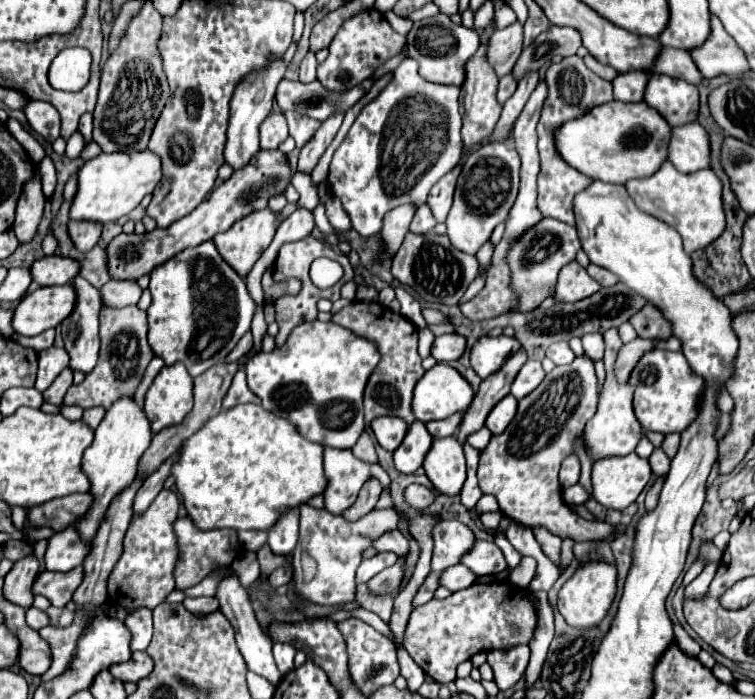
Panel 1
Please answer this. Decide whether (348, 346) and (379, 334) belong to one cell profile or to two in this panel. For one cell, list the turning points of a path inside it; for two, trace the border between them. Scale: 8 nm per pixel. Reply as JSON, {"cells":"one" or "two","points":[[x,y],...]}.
{"cells":"two","points":[[334,323],[349,329],[354,336],[363,337],[364,340],[375,344],[376,352],[380,355],[379,364],[376,365]]}

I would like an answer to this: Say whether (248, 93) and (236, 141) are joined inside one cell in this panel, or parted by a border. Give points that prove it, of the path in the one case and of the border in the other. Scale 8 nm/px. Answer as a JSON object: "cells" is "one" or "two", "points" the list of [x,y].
{"cells":"one","points":[[235,139]]}

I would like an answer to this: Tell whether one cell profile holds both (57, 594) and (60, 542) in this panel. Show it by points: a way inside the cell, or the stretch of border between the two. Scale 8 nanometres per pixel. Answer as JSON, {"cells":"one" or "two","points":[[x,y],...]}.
{"cells":"two","points":[[47,570],[67,572],[71,569],[75,569],[75,567],[82,566]]}

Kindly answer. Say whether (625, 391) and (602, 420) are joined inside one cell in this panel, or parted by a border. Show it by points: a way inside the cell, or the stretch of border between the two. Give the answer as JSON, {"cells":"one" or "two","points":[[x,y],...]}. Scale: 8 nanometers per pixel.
{"cells":"one","points":[[604,408]]}

